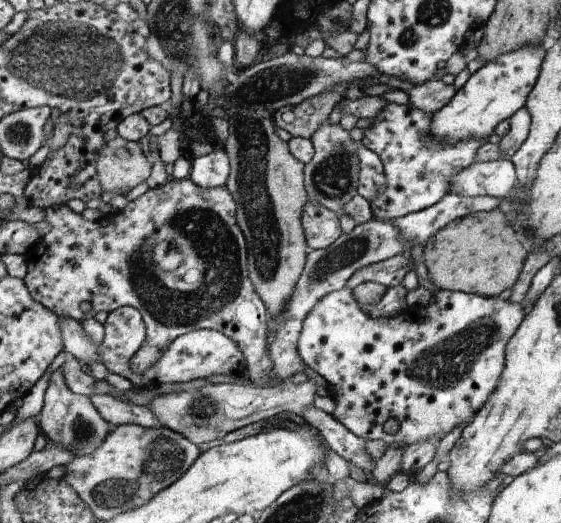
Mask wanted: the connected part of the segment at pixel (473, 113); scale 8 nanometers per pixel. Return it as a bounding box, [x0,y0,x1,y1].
[432,45,545,143]

